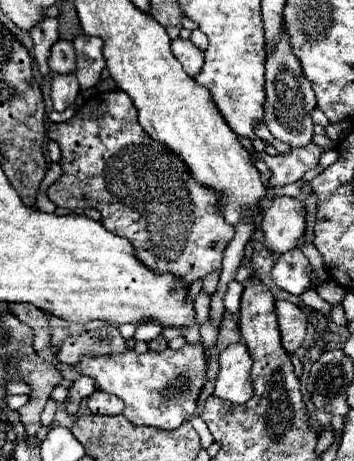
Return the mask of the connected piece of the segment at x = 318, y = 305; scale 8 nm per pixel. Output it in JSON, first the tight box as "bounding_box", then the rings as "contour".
{"bounding_box":[301,287,329,319],"contour":[[[311,287],[311,289],[307,289],[303,295],[301,295],[301,299],[303,299],[303,303],[307,305],[307,307],[313,307],[313,309],[317,309],[317,311],[321,311],[327,319],[329,319],[329,303],[327,301],[323,301],[321,297],[319,297],[319,293]]]}

